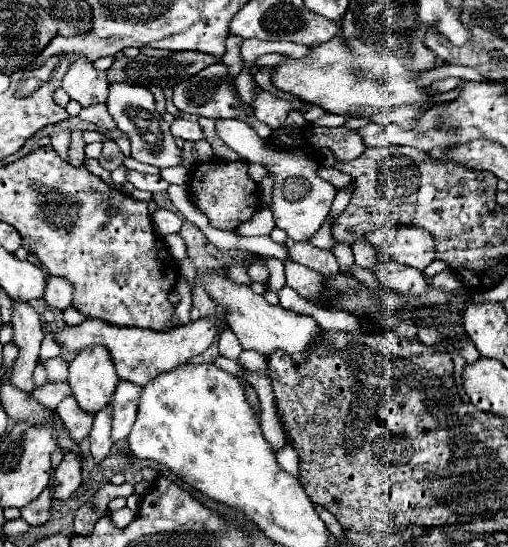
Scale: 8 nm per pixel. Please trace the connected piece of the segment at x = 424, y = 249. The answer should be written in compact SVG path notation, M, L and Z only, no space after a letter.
M401 227L391 241L377 247L377 257L423 271L435 259L435 239L419 227Z

